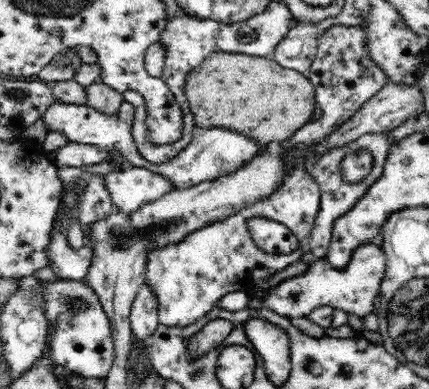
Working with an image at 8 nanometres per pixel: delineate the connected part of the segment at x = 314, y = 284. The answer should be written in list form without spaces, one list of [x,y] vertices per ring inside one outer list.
[[[372,242],[356,249],[351,262],[344,268],[332,268],[326,257],[318,258],[301,275],[284,279],[268,289],[262,298],[262,306],[288,318],[308,317],[312,309],[324,305],[339,308],[359,317],[366,316],[372,313],[374,298],[379,295],[380,283],[385,273],[385,262],[385,252],[380,244]]]

